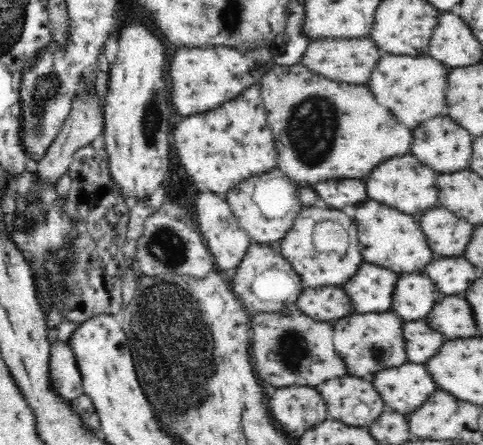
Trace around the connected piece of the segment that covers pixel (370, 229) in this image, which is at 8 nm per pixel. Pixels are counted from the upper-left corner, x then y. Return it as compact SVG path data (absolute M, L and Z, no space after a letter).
M368 201L356 209L354 219L358 225L360 251L368 263L376 263L380 267L400 271L400 273L402 271L414 273L414 271L422 271L434 259L434 251L430 249L420 229L420 223L412 215L400 213L398 209L392 209L384 203Z

